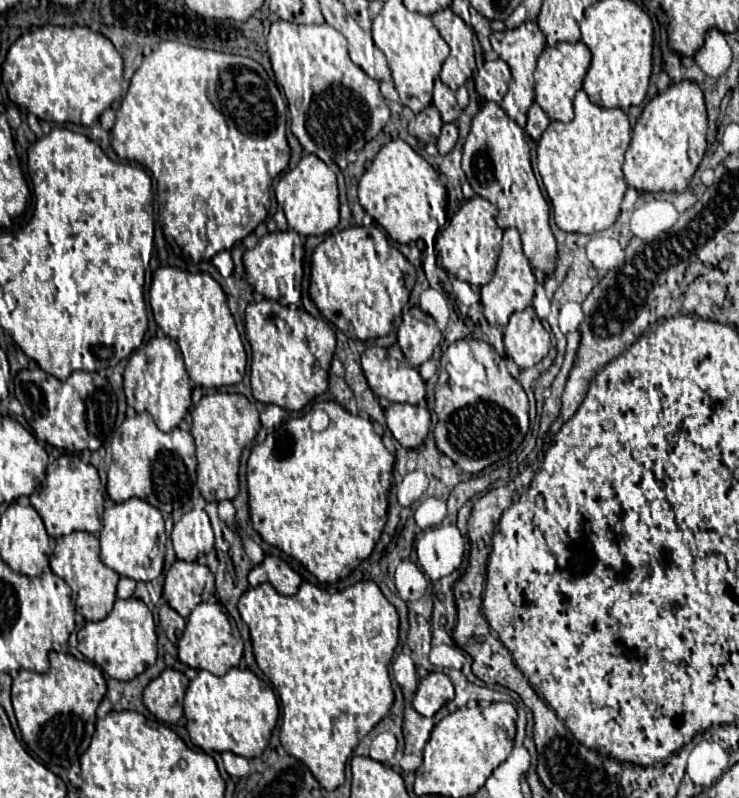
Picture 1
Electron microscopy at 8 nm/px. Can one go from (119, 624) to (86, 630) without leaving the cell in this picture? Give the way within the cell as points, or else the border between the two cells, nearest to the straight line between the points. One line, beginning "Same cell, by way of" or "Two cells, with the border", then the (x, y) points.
Same cell, by way of (102, 627)

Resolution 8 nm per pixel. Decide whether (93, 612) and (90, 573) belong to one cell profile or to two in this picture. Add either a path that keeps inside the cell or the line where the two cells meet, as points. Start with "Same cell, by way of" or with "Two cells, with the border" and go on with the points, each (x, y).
Same cell, by way of (98, 593)

